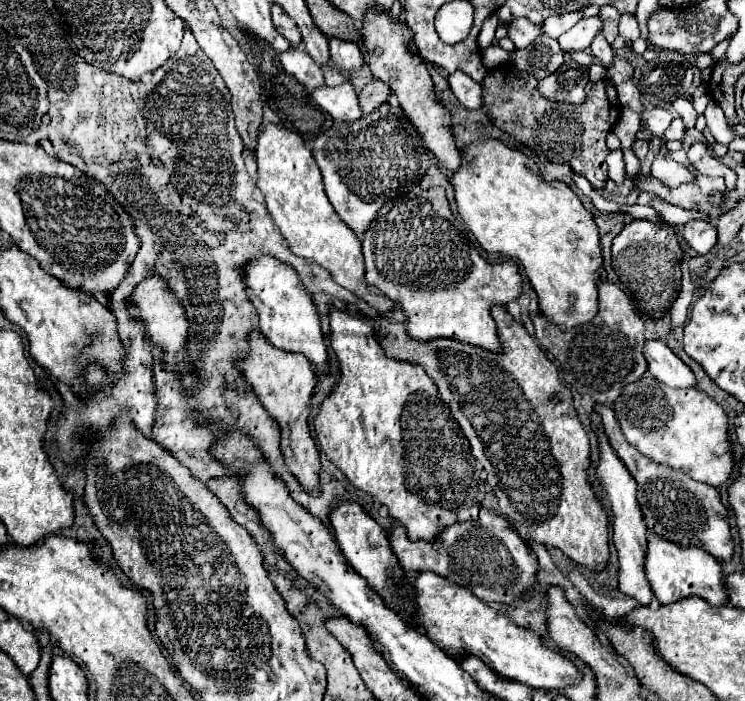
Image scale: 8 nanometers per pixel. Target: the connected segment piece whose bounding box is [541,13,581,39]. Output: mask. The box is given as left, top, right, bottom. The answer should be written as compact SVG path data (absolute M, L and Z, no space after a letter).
M579 13L555 15L555 17L551 17L551 19L545 19L545 21L543 21L543 25L541 25L541 29L543 29L543 33L545 33L545 35L549 35L549 37L557 39L561 33L569 31L569 29L571 29L579 19L581 19L581 15L579 15Z

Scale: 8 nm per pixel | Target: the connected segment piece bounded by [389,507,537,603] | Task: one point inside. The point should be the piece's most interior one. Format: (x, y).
(487, 556)

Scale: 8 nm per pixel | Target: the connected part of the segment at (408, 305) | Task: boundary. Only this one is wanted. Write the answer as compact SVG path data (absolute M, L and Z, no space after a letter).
M435 187L435 189L415 189L413 193L405 193L403 197L395 199L395 201L389 201L385 203L383 209L379 209L379 215L373 219L373 223L369 225L369 229L365 231L363 235L363 257L365 257L365 279L369 285L375 285L383 295L387 295L391 301L395 301L403 313L407 315L405 319L405 325L407 325L407 333L413 337L413 339L419 339L419 341L429 341L429 339L435 339L435 337L451 337L451 339L457 339L457 341L463 341L463 343L473 343L473 345L479 345L479 347L485 347L489 351L499 351L501 349L501 343L497 339L497 329L495 329L495 321L493 317L489 315L489 309L493 303L499 303L499 305L505 305L513 299L519 297L519 291L521 291L521 277L519 277L519 271L517 271L517 263L515 261L499 261L499 263L489 263L487 259L483 259L483 255L479 253L479 249L473 245L473 241L469 239L469 233L467 229L463 227L461 219L455 217L449 209L449 203L445 199L445 189L441 187Z

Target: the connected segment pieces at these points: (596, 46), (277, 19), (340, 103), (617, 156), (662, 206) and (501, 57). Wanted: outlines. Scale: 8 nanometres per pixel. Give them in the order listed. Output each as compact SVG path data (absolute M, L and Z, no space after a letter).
M599 31L599 35L593 39L593 43L591 43L591 53L593 53L605 67L611 65L615 53L613 53L611 45L607 43L607 39L603 37L603 31Z
M273 5L271 7L271 15L273 15L275 29L291 43L291 47L297 47L301 43L301 33L299 33L295 21L279 5Z
M341 83L337 87L323 85L311 93L311 99L335 121L355 121L361 117L357 95L351 91L351 83Z
M611 151L607 155L607 165L609 165L609 179L613 179L617 185L627 181L625 161L623 161L623 153L621 151Z
M655 203L653 209L657 209L661 213L661 217L669 223L681 223L685 225L687 221L691 219L703 219L703 221L711 221L707 215L699 213L699 211L685 211L685 209L679 209L675 205L669 205L669 203Z
M491 45L491 47L483 53L483 65L485 65L489 71L505 65L507 61L509 61L509 53L507 53L505 49L501 49L499 45Z

